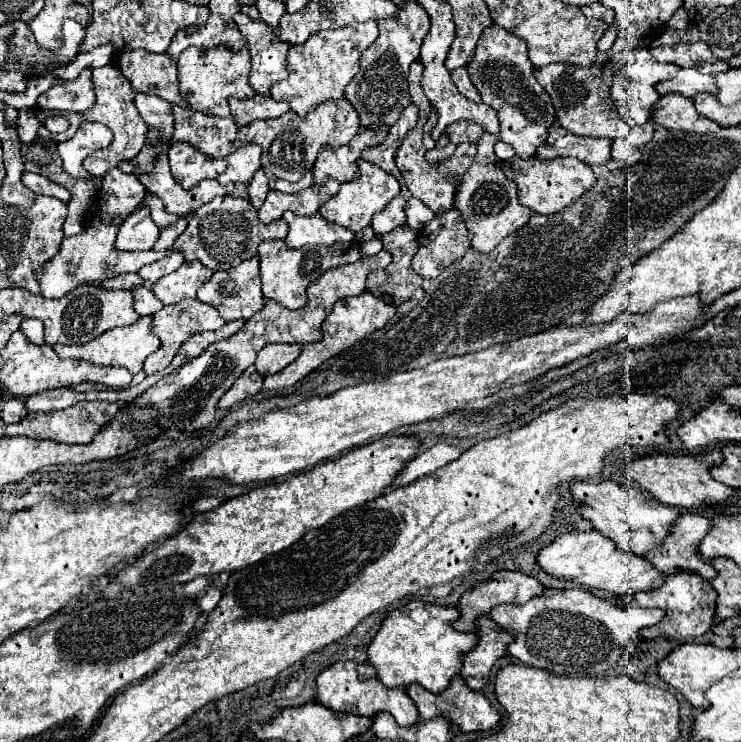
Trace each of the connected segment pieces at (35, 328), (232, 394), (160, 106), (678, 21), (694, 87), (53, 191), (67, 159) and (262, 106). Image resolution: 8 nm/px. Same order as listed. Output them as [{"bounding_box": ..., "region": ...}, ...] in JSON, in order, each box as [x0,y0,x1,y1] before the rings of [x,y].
[{"bounding_box":[21,318,45,345],"region":[[[27,318],[21,324],[21,330],[27,334],[27,338],[31,338],[31,342],[37,345],[45,344],[43,323],[36,318]]]},{"bounding_box":[218,365,264,410],"region":[[[254,365],[248,367],[222,396],[218,403],[219,408],[229,410],[237,402],[257,394],[254,391],[261,391],[263,379],[264,377],[256,371]]]},{"bounding_box":[135,94,173,138],"region":[[[137,94],[135,96],[135,106],[147,126],[159,128],[163,138],[171,138],[173,134],[173,114],[171,114],[171,104],[163,102],[159,96],[151,94]]]},{"bounding_box":[667,8,689,30],"region":[[[679,8],[679,10],[675,12],[675,16],[667,22],[667,26],[669,26],[671,30],[687,30],[687,28],[689,28],[689,18],[687,18],[685,10]]]},{"bounding_box":[657,70,719,98],"region":[[[679,70],[673,78],[667,78],[667,80],[663,80],[663,82],[659,82],[657,84],[657,92],[661,94],[661,96],[665,96],[665,94],[671,94],[671,92],[679,92],[679,94],[683,94],[683,96],[689,96],[689,98],[693,98],[695,94],[699,94],[699,92],[707,92],[707,94],[719,94],[719,88],[715,86],[715,82],[711,80],[711,78],[707,78],[707,76],[687,76],[687,72],[685,70]]]},{"bounding_box":[23,172,71,202],"region":[[[23,172],[23,184],[25,184],[29,190],[33,190],[35,194],[55,196],[55,198],[59,198],[59,200],[63,200],[63,202],[69,202],[69,198],[71,198],[71,194],[69,194],[63,186],[59,186],[59,184],[47,180],[47,178],[43,178],[43,176],[39,176],[39,174]]]},{"bounding_box":[57,126,95,180],"region":[[[81,126],[79,132],[77,132],[77,136],[69,138],[69,140],[65,140],[65,142],[61,142],[57,146],[57,150],[59,150],[61,158],[63,158],[63,170],[69,176],[73,176],[73,178],[95,180],[95,178],[91,178],[91,174],[87,174],[87,170],[83,170],[83,160],[91,154],[91,132],[93,132],[93,126]]]},{"bounding_box":[229,96,289,126],"region":[[[253,96],[251,100],[229,100],[231,116],[235,118],[235,124],[245,126],[255,120],[267,120],[267,118],[279,118],[285,112],[289,112],[287,102],[277,102],[267,96]]]}]

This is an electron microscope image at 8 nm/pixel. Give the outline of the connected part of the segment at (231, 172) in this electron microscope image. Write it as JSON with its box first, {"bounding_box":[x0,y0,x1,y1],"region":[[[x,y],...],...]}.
{"bounding_box":[217,144,261,184],"region":[[[245,144],[243,148],[239,148],[237,152],[227,156],[229,166],[217,180],[221,184],[227,184],[227,182],[245,182],[245,184],[249,184],[255,170],[261,170],[259,158],[261,158],[261,146]]]}

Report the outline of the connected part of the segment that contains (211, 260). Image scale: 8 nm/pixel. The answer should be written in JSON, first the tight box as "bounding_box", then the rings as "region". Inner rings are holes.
{"bounding_box":[173,196,289,270],"region":[[[219,196],[211,202],[203,204],[191,218],[185,232],[175,240],[173,248],[181,250],[185,258],[197,260],[211,270],[227,270],[239,266],[243,260],[253,258],[257,254],[257,246],[265,240],[285,240],[289,226],[279,220],[271,224],[263,224],[257,218],[257,210],[251,206],[249,200],[233,198],[233,196]]]}

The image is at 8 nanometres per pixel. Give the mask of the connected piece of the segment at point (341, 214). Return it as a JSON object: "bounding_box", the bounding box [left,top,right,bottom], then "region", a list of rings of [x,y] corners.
{"bounding_box":[319,162,401,232],"region":[[[359,162],[359,180],[353,180],[353,182],[347,182],[347,184],[341,184],[341,190],[321,206],[319,214],[329,220],[329,222],[337,222],[353,232],[359,232],[363,230],[365,226],[369,226],[373,214],[381,212],[393,198],[399,196],[401,192],[401,186],[397,182],[397,178],[393,174],[387,174],[385,170],[381,170],[379,166],[375,164],[369,164],[369,162]]]}

